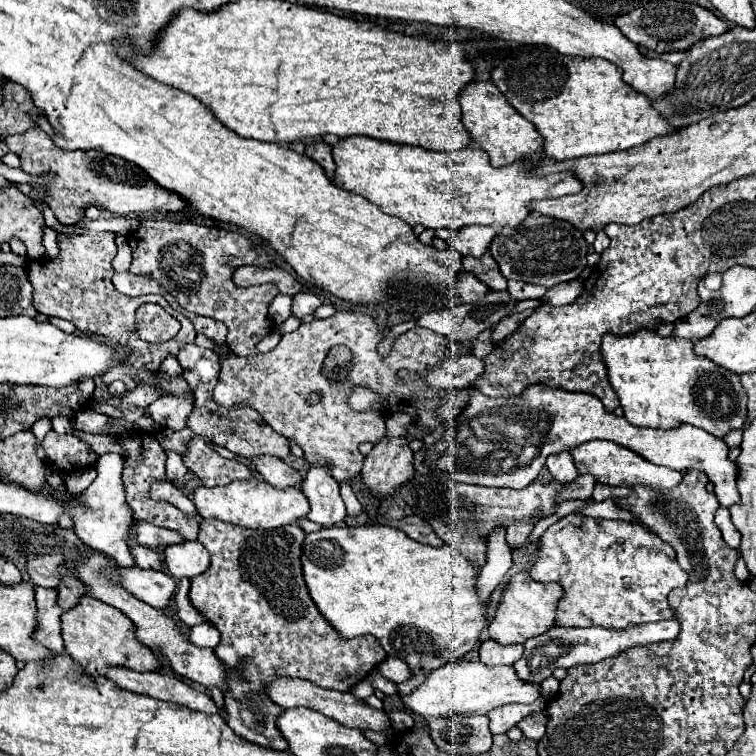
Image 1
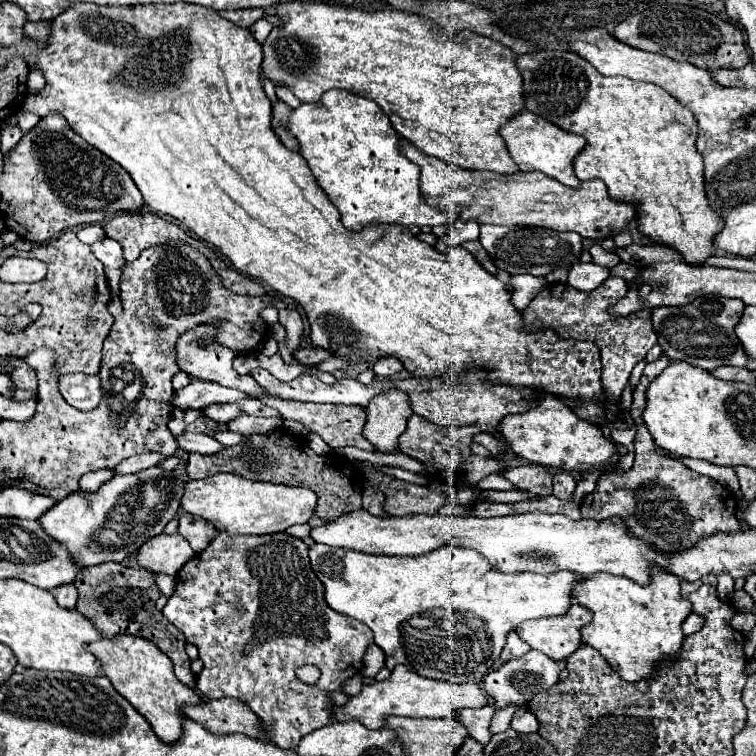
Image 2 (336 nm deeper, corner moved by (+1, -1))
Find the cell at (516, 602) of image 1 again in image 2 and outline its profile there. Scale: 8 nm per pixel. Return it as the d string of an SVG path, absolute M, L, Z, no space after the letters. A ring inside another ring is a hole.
M574 604L562 616L546 616L524 622L518 630L518 636L530 644L530 648L546 654L556 662L562 662L580 648L580 630L590 622L592 612L580 604Z

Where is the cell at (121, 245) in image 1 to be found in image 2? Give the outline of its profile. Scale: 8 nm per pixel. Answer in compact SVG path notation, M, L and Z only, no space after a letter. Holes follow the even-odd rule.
M100 224L84 226L84 228L80 228L80 230L76 232L76 236L78 236L78 240L80 240L80 242L84 242L84 244L94 244L94 242L98 242L98 240L106 238L106 234L104 234L104 230L102 230L102 226L100 226Z

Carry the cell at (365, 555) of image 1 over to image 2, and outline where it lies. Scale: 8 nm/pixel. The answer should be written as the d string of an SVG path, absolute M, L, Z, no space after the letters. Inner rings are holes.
M314 544L310 548L310 564L326 588L324 598L328 606L340 614L364 622L374 632L374 642L388 656L388 670L396 664L404 664L408 670L424 678L450 680L456 684L480 684L500 656L508 632L532 618L566 614L572 606L572 584L584 580L584 576L574 572L504 574L492 568L490 562L476 550L454 544L440 546L438 550L422 556L374 556Z

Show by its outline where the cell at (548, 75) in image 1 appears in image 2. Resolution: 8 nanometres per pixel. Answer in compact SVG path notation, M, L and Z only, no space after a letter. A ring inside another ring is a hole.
M542 50L518 56L518 68L524 72L526 108L566 132L580 134L588 140L582 154L574 160L576 176L584 180L600 178L608 186L608 196L636 208L638 230L656 244L678 250L686 264L704 266L714 254L712 240L724 228L724 220L710 208L704 190L704 160L696 150L698 122L686 106L666 94L660 86L630 82L628 78L608 78L598 74L590 62L574 52Z

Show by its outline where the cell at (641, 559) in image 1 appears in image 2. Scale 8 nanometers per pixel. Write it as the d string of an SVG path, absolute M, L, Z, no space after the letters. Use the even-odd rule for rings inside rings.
M654 566L652 584L640 586L632 580L620 580L620 576L594 574L574 586L574 600L594 614L592 624L582 630L582 642L596 648L622 680L650 678L660 668L662 658L678 658L684 640L682 622L692 612L692 604L680 592L678 576Z

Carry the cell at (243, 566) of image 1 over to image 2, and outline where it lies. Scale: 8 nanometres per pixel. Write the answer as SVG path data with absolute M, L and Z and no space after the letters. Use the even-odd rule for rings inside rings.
M218 532L218 536L214 538L214 544L210 544L204 552L200 552L192 560L188 560L182 566L182 570L176 574L176 590L168 598L166 606L162 608L162 614L176 628L180 628L184 632L184 636L186 636L186 642L192 642L198 648L198 652L200 652L200 660L204 662L204 670L198 674L198 682L196 682L198 690L204 696L208 696L210 700L216 700L216 698L242 700L244 704L248 704L258 714L262 726L266 726L266 734L270 734L270 742L274 742L280 748L292 748L292 750L298 746L302 736L306 736L312 730L318 730L320 726L326 726L326 724L332 722L332 718L330 718L332 702L328 698L328 692L342 690L342 682L346 678L352 678L354 674L358 674L362 670L362 666L364 666L364 652L374 642L372 640L374 634L372 634L372 630L366 624L362 624L360 620L354 620L350 616L344 616L344 614L332 610L326 604L326 600L324 600L324 586L318 580L318 576L312 572L310 562L308 562L308 546L304 544L304 540L290 538L284 532L266 534L266 536L236 536L236 538L230 538L226 532ZM304 664L314 664L322 672L320 682L316 686L308 686L308 684L304 684L304 682L300 682L296 678L296 668L304 666Z

